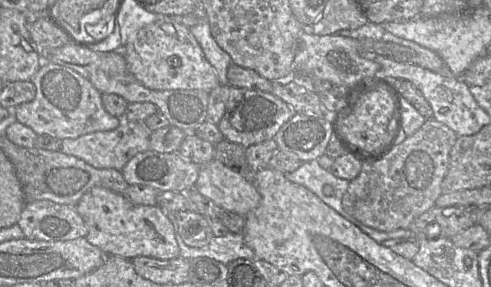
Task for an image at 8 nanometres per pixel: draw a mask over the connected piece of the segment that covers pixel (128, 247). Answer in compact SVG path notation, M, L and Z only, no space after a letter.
M95 186L81 197L75 210L87 226L86 240L108 256L127 260L138 256L163 260L180 256L173 226L166 213L157 205L137 205L124 194Z

